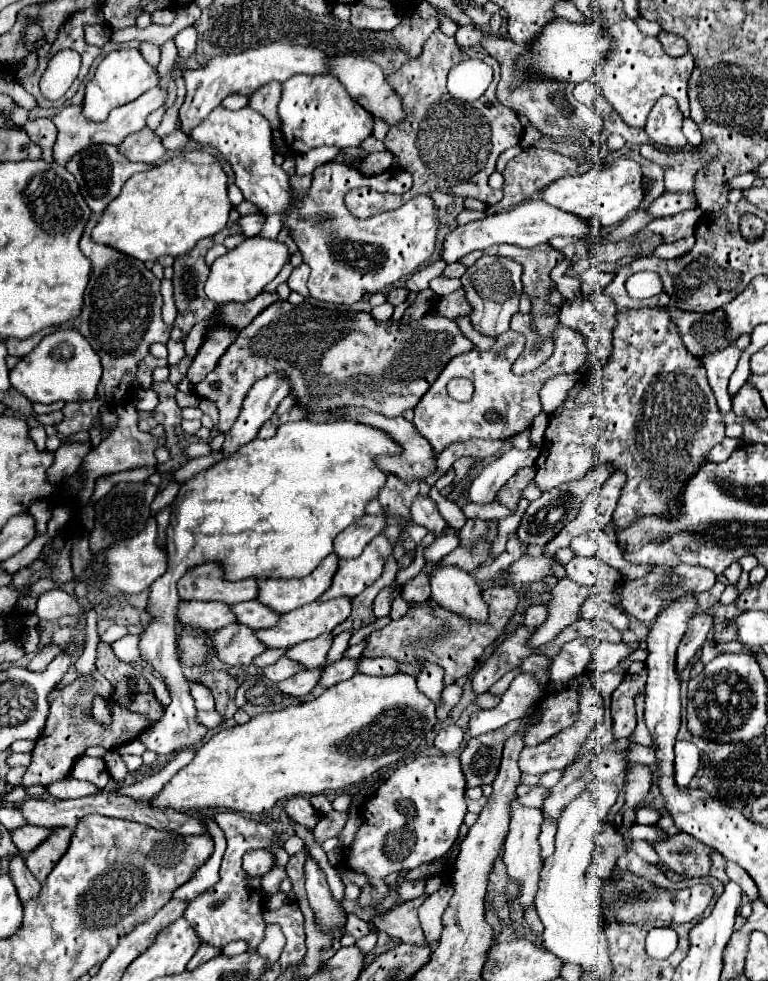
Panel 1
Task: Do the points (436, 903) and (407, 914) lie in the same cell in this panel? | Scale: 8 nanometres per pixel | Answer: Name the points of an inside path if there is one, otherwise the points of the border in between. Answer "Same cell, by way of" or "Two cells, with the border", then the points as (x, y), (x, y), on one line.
Two cells, with the border (426, 897), (426, 900), (418, 909), (419, 920), (425, 936), (430, 941), (438, 941)

